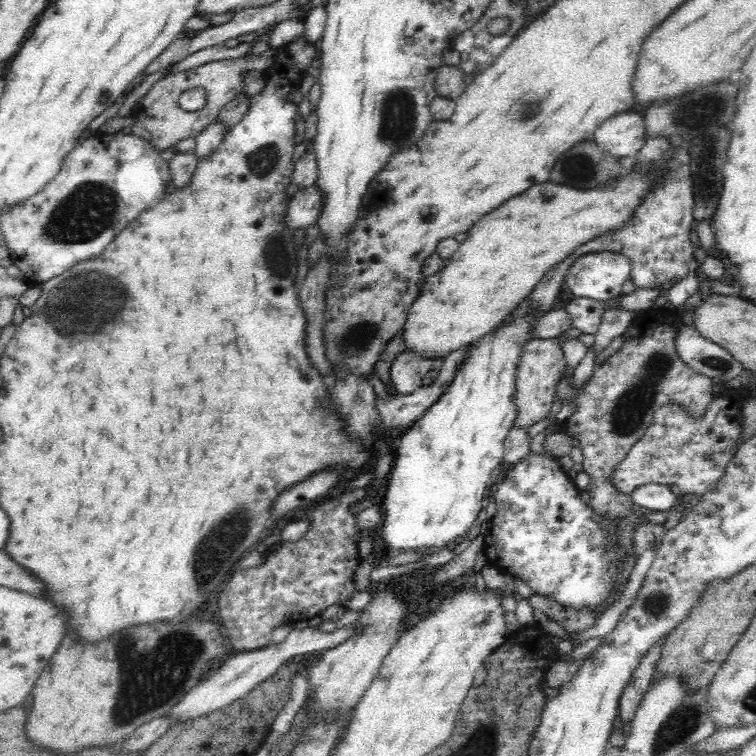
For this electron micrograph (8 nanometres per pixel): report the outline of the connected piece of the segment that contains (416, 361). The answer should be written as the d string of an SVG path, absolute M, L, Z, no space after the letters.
M402 351L393 359L390 368L390 385L392 394L408 396L422 386L426 374L430 374L435 368L435 361L442 359L430 359L424 355L418 355L412 351Z

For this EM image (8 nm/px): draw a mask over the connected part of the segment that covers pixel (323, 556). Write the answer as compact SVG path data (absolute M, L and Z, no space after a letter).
M344 496L315 506L308 521L307 533L297 542L283 541L278 547L268 549L264 565L253 569L237 567L226 580L226 586L218 596L218 613L236 652L245 653L264 648L270 642L272 631L281 624L302 620L316 623L323 610L332 605L344 607L352 597L352 578L361 557L358 555L356 519L352 511L344 506Z

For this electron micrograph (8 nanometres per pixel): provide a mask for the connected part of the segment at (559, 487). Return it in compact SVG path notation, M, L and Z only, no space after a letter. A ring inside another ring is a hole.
M526 455L521 462L518 462L510 472L507 472L501 478L500 484L496 490L493 491L494 504L493 507L497 509L490 526L483 532L483 549L481 553L481 562L496 568L500 573L510 574L516 580L524 581L531 588L531 592L536 595L544 596L546 599L552 599L558 606L563 609L601 609L602 606L615 603L613 598L618 594L618 587L624 586L626 580L621 578L621 566L624 561L629 559L629 548L623 546L621 542L617 542L619 535L619 520L609 520L603 518L603 514L598 514L589 503L584 502L580 497L581 491L574 484L574 480L568 477L558 464L558 458L548 455Z

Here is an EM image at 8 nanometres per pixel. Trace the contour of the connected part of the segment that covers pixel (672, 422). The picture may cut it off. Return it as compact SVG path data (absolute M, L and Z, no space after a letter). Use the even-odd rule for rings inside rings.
M744 392L729 393L727 398L714 399L707 412L699 419L688 417L678 405L664 405L661 409L658 409L644 436L628 451L624 460L608 476L608 481L614 487L614 491L618 491L622 495L629 495L635 488L648 483L676 484L683 494L702 496L710 486L714 486L716 478L720 478L720 474L724 473L730 458L736 454L736 442L738 442L740 430L742 430L740 405L744 395Z

